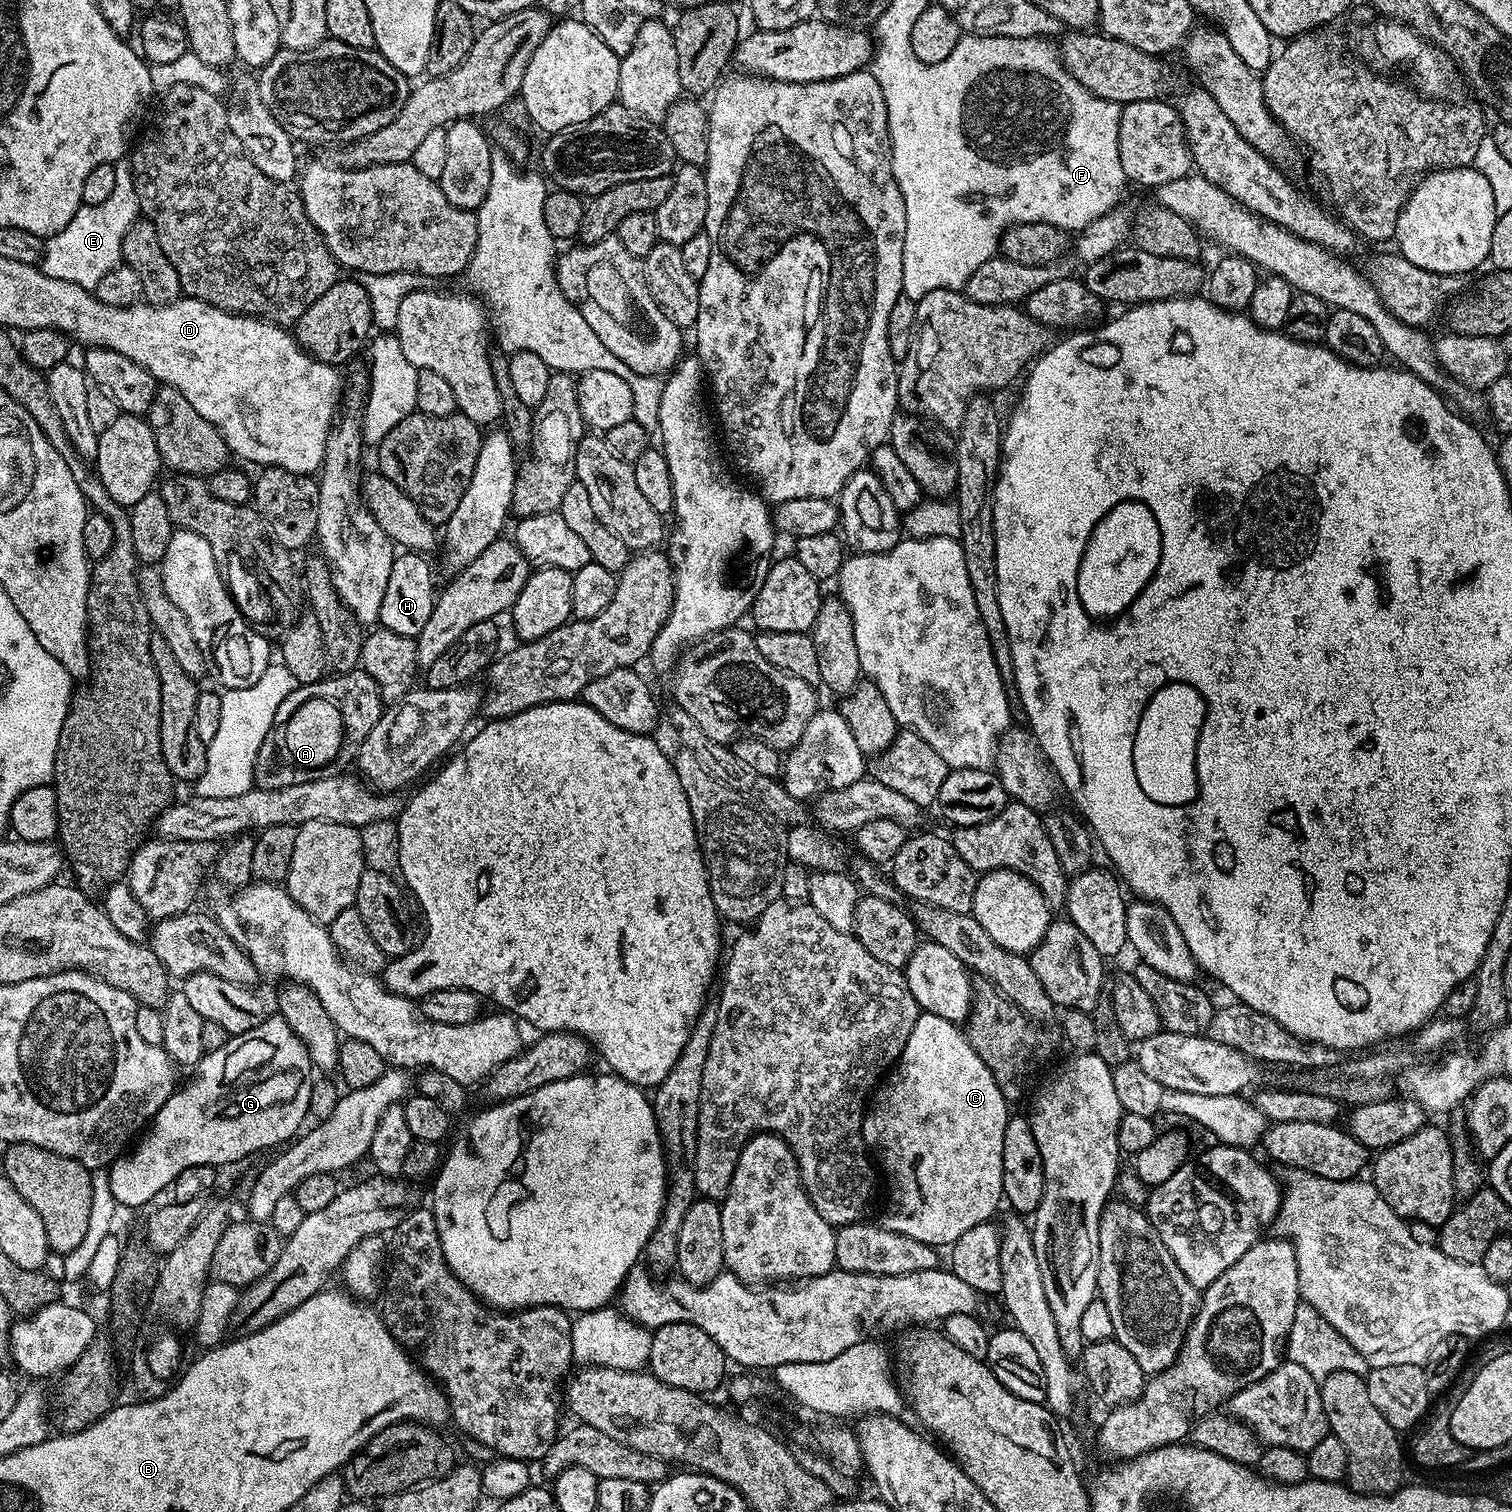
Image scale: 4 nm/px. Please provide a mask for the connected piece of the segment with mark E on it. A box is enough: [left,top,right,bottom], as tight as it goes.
[55,162,138,290]

